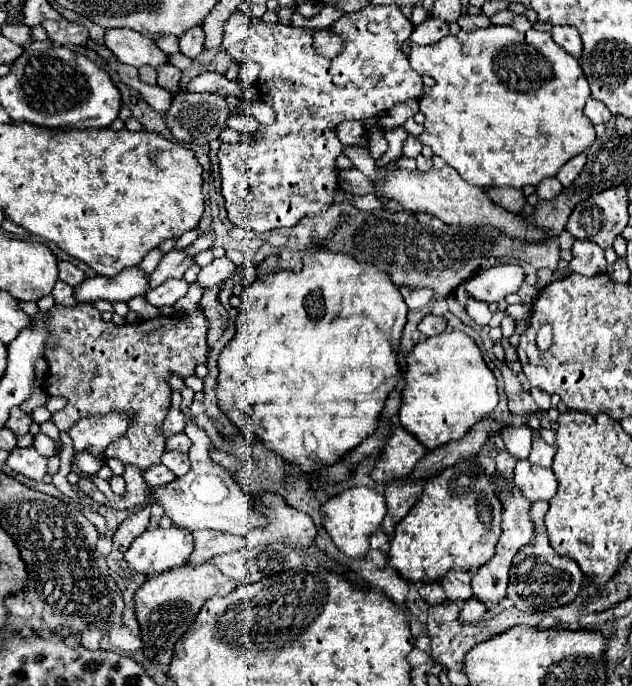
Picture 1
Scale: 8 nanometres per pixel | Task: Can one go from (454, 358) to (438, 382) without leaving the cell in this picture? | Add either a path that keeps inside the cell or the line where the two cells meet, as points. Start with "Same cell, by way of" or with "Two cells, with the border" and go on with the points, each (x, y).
Same cell, by way of (451, 373)

